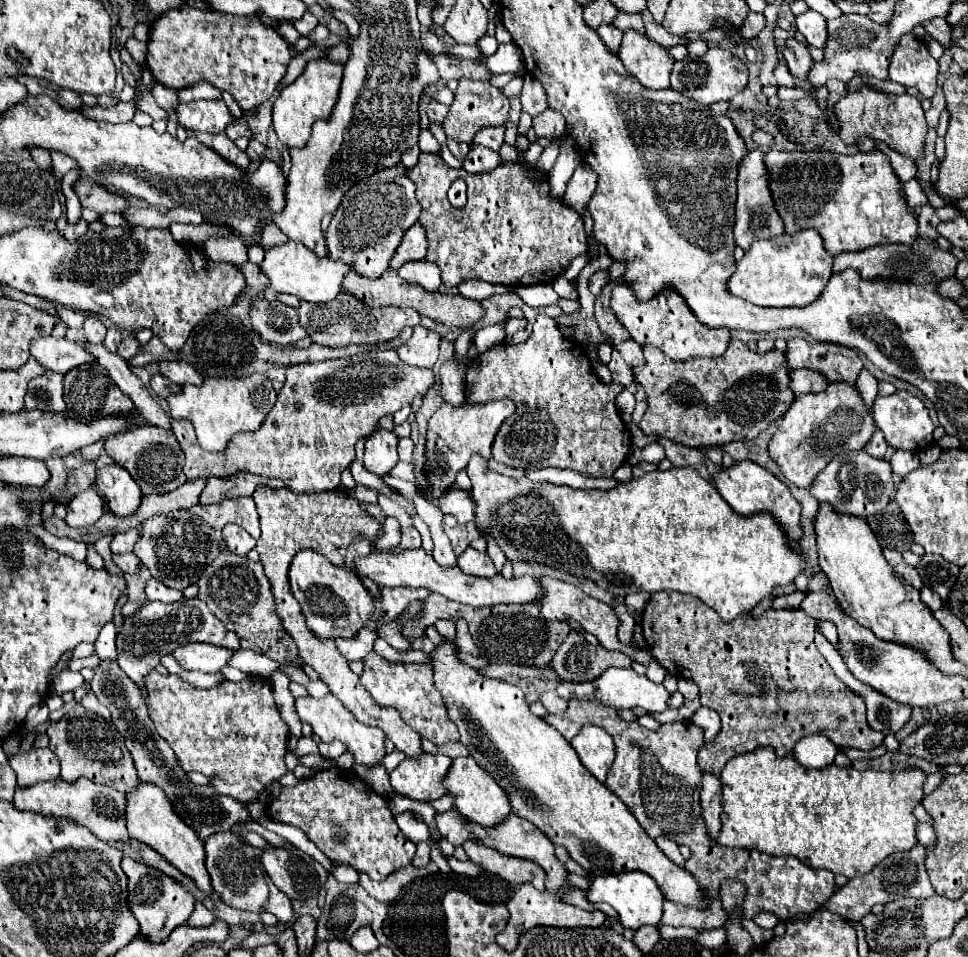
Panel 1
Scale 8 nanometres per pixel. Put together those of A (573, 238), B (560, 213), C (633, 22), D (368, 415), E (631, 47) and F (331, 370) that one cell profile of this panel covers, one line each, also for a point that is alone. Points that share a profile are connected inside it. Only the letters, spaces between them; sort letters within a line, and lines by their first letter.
A B
C
D F
E

